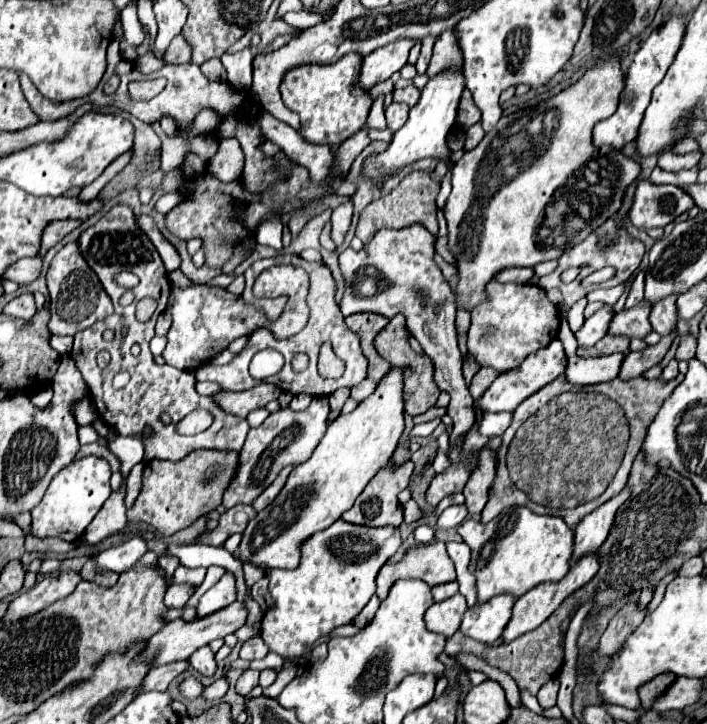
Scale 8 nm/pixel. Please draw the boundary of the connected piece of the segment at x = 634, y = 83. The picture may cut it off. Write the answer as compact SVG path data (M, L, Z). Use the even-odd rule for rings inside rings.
M672 16L666 24L662 24L658 30L654 30L650 34L650 38L642 44L642 48L636 52L636 56L626 72L626 86L624 86L624 92L620 96L618 110L610 118L606 118L594 126L594 144L596 146L610 144L612 148L622 148L624 144L628 144L636 138L636 132L638 132L642 118L644 118L644 110L650 104L652 90L656 88L656 84L662 82L672 58L676 56L676 52L680 48L680 40L684 38L686 22L688 22L686 16Z

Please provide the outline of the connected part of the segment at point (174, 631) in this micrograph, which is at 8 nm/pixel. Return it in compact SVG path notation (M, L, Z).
M234 602L202 620L192 620L192 622L186 622L182 618L166 624L158 634L154 634L150 638L150 650L152 654L156 652L156 662L154 666L162 666L162 664L170 664L170 662L176 662L176 660L188 660L188 656L192 656L192 652L196 652L196 648L202 648L202 646L208 646L212 640L216 638L224 638L228 634L234 634L238 628L242 628L246 624L246 618L248 618L248 610L242 602Z

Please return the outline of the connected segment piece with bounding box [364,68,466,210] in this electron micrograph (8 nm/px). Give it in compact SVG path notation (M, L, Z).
M450 68L450 70L444 70L444 72L436 74L434 78L430 78L430 82L422 88L420 102L414 108L410 108L410 116L408 116L406 124L394 134L394 140L390 142L388 150L384 150L382 154L372 154L370 158L366 158L364 172L370 178L378 178L382 174L394 174L396 170L400 170L400 168L404 168L404 166L408 166L416 160L434 156L434 158L448 163L449 166L448 172L441 178L441 188L436 199L437 207L443 210L452 188L451 171L454 165L451 160L448 160L450 150L446 146L446 134L454 126L456 112L458 112L458 102L460 102L460 96L462 96L464 88L466 86L464 86L462 68Z

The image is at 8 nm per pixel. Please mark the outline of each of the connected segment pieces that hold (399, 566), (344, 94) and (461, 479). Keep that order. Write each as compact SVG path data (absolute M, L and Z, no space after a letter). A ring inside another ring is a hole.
M432 542L420 548L412 546L402 560L388 560L388 564L380 568L380 576L376 578L376 596L380 598L380 602L388 596L388 588L392 588L392 582L400 578L418 578L424 580L430 588L456 580L456 570L444 542Z
M346 54L336 64L306 64L284 74L280 84L284 104L300 114L300 134L314 144L342 144L348 136L364 128L372 106L368 90L358 88L360 54Z
M476 428L466 434L462 452L460 454L452 452L450 466L442 474L438 474L430 484L430 488L426 492L426 500L430 506L436 506L442 498L464 490L472 470L476 468L476 454L482 448L488 448L488 440L490 438L482 436Z

